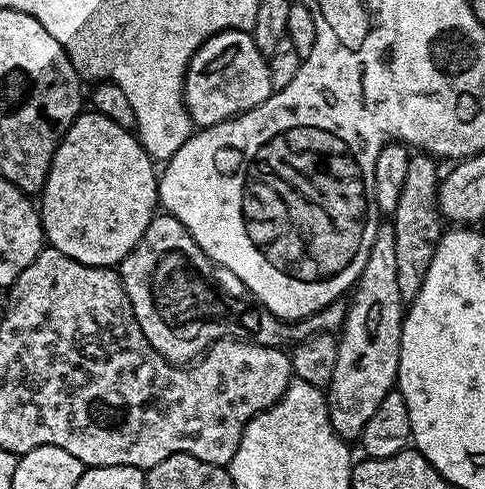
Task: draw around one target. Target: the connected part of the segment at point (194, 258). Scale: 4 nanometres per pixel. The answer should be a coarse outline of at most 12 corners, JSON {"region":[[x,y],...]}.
{"region":[[155,213],[116,269],[140,332],[175,364],[236,337],[341,331],[330,303],[287,324],[214,283],[188,228]]}

